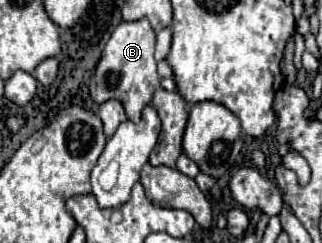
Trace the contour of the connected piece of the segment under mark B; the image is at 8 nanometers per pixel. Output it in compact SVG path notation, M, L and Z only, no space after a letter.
M147 18L135 22L121 22L111 34L107 46L103 48L101 60L93 74L93 88L89 86L89 90L93 92L93 100L101 104L107 98L117 98L123 104L127 118L131 122L137 122L143 106L151 102L151 96L159 86L153 50L155 50L155 32Z

